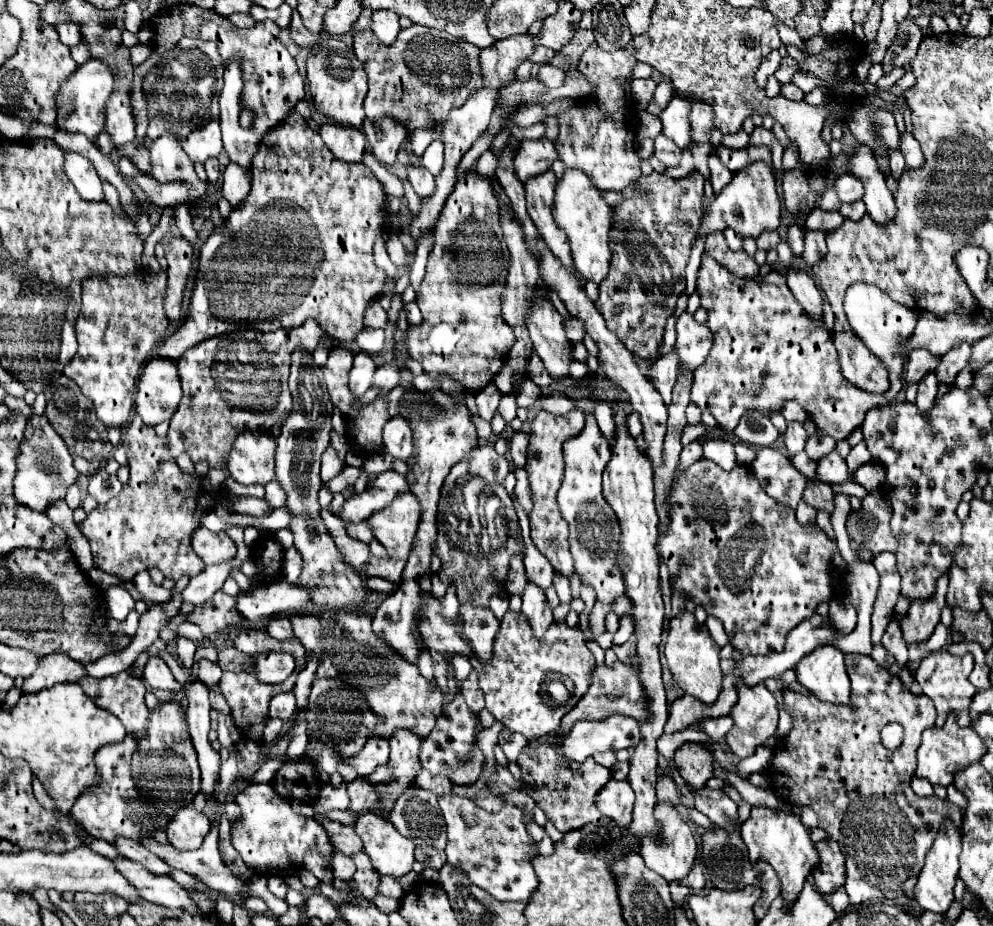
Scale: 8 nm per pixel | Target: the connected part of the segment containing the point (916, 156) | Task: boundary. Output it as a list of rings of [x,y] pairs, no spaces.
[[[903,134],[901,136],[901,152],[905,156],[907,168],[921,168],[925,164],[925,156],[923,150],[919,146],[919,142],[913,138],[913,134]]]

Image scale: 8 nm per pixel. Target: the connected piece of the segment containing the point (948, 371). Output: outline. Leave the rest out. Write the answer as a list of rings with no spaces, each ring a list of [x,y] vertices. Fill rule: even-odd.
[[[959,342],[955,344],[947,354],[943,354],[939,358],[939,366],[937,366],[937,378],[941,382],[955,382],[955,376],[969,364],[969,356],[971,356],[971,344],[967,342]]]

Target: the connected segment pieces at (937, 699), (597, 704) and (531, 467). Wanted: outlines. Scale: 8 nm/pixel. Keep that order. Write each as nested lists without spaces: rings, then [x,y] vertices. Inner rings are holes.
[[[941,650],[941,652],[935,652],[927,658],[921,660],[917,672],[915,672],[915,680],[921,684],[923,688],[923,694],[929,696],[933,702],[935,702],[935,708],[937,708],[937,726],[945,724],[947,716],[953,712],[957,716],[957,722],[961,726],[969,726],[971,720],[969,720],[969,704],[971,704],[971,698],[973,698],[973,692],[977,692],[977,688],[969,682],[969,674],[973,670],[973,654],[965,654],[965,656],[953,656],[949,654],[947,650]]]
[[[615,662],[613,668],[597,666],[591,672],[591,684],[589,684],[587,692],[573,706],[573,710],[569,710],[563,716],[561,728],[569,728],[569,724],[573,724],[573,720],[603,720],[603,718],[615,716],[615,714],[629,716],[639,722],[649,720],[651,712],[649,712],[649,704],[645,702],[645,688],[639,682],[637,672],[639,672],[639,666],[631,666],[631,664],[623,664],[623,662]]]
[[[575,408],[565,416],[555,416],[551,412],[541,410],[535,420],[531,422],[531,438],[529,438],[529,448],[527,448],[527,464],[525,470],[529,472],[529,482],[531,482],[531,498],[533,498],[533,510],[529,514],[531,518],[531,540],[537,546],[537,550],[551,562],[557,574],[571,578],[573,576],[573,558],[569,552],[567,544],[567,524],[561,518],[561,512],[557,508],[557,490],[563,480],[563,454],[561,446],[569,438],[577,436],[585,424],[585,414]]]

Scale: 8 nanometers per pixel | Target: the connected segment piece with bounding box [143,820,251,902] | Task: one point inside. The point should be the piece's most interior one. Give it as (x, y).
(205, 863)

